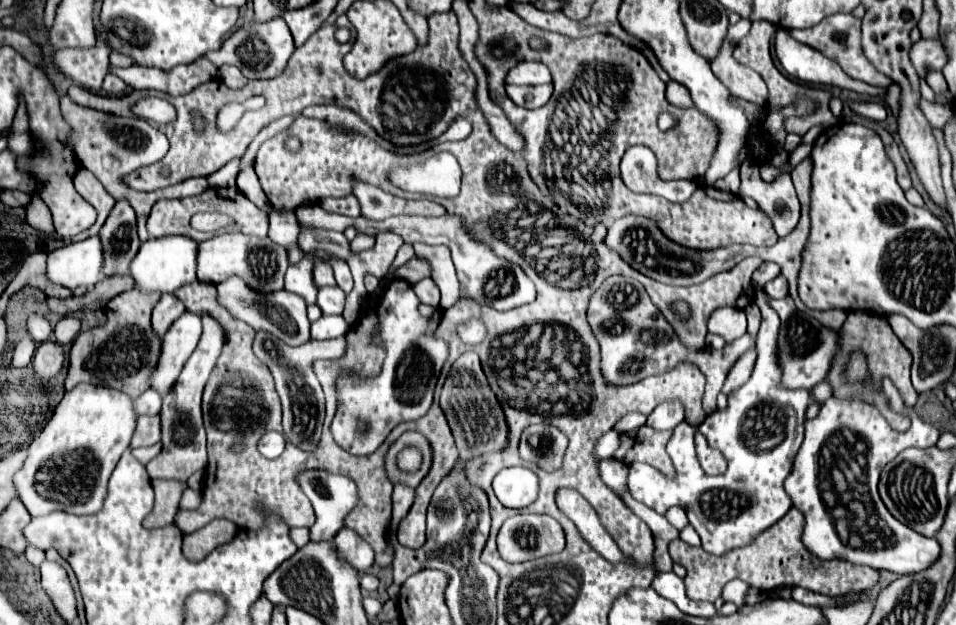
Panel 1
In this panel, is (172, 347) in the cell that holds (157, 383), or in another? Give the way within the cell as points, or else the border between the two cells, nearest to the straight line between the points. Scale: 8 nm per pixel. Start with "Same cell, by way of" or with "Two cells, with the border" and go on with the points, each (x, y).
Same cell, by way of (167, 365)

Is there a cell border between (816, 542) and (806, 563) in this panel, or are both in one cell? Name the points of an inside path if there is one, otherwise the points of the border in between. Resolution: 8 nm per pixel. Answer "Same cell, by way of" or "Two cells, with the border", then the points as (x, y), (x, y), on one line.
Two cells, with the border (793, 506), (801, 510), (803, 516), (805, 516), (805, 529), (802, 541), (810, 553), (823, 560), (841, 559), (853, 564), (866, 565)

